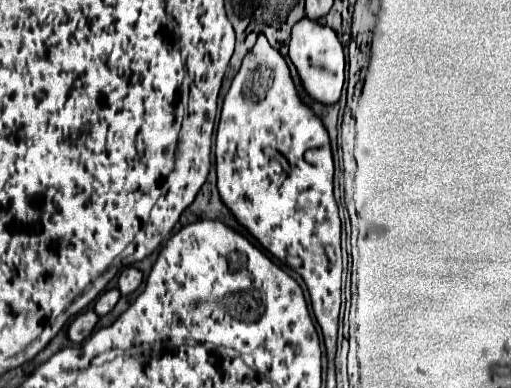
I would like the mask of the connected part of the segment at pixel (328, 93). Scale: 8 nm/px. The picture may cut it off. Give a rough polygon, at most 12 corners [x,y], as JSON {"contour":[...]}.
{"contour":[[310,18],[290,34],[290,60],[306,92],[340,100],[342,42]]}

